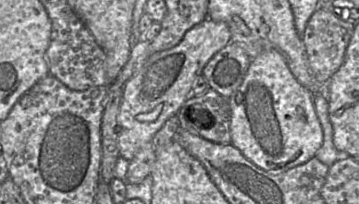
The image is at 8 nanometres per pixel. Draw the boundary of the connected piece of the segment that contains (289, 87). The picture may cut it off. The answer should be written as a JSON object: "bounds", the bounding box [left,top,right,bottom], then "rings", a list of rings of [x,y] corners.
{"bounds":[228,49,323,173],"rings":[[[275,49],[251,59],[246,75],[228,98],[231,144],[254,165],[282,173],[315,157],[323,144],[323,130],[315,111],[313,94],[303,87]]]}

